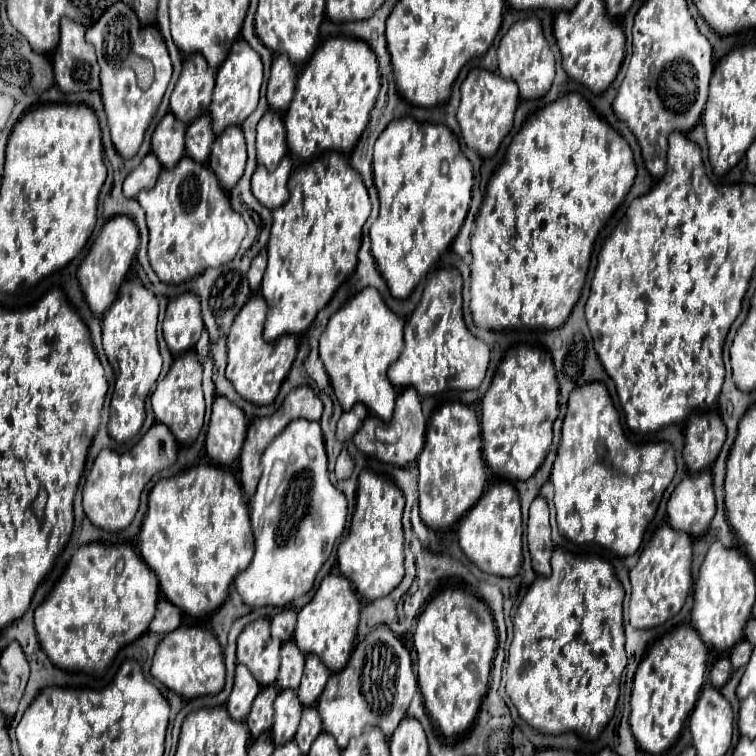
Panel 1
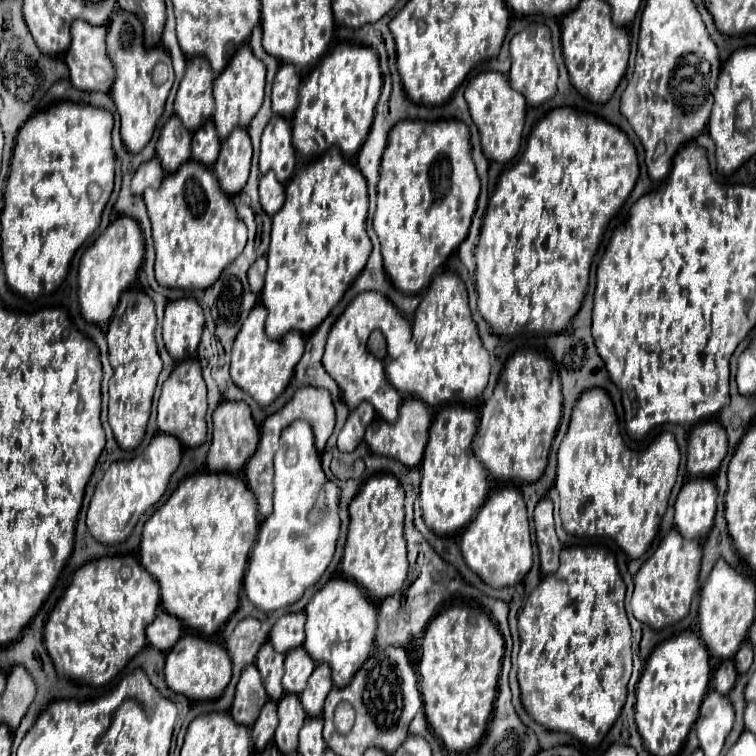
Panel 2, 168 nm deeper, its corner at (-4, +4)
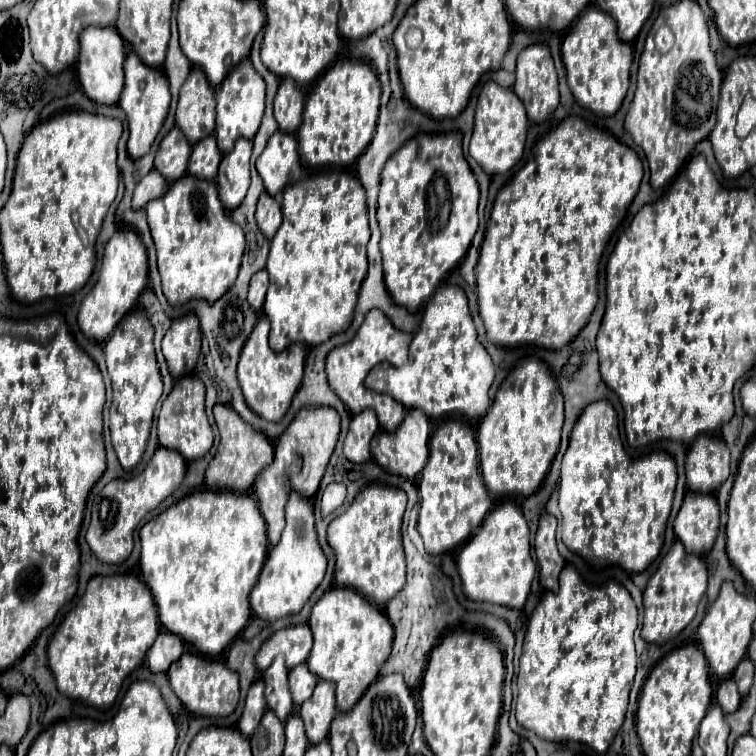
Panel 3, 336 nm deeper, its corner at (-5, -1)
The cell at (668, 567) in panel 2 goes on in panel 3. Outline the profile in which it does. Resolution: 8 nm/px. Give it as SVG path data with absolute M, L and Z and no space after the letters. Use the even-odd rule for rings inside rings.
M677 540L669 552L659 562L659 568L649 578L643 590L643 630L641 638L645 642L667 642L677 636L695 616L699 600L707 588L707 566L697 554L689 554L685 546Z

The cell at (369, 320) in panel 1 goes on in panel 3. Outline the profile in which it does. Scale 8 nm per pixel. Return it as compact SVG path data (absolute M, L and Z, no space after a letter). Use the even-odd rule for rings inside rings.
M369 310L357 334L349 342L329 352L327 364L325 364L327 382L331 390L341 398L341 402L349 408L351 414L359 414L365 408L371 408L375 410L381 428L385 428L387 432L395 432L395 428L399 428L399 424L403 422L403 416L407 414L403 404L393 400L389 394L377 394L371 388L367 388L365 378L371 372L371 368L377 366L379 362L389 362L391 366L403 366L407 362L407 350L411 340L413 336L403 330L397 330L381 310Z

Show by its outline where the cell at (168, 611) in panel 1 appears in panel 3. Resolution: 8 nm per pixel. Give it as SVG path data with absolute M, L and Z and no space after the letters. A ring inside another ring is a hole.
M161 630L155 644L149 648L145 664L151 672L167 672L167 668L183 654L183 640L167 630Z

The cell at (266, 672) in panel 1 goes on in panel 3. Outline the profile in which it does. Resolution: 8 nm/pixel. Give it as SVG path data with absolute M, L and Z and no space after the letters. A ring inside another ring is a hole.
M281 656L273 660L273 664L263 670L261 678L267 684L265 696L267 696L267 708L273 710L281 720L287 720L287 716L293 712L289 682L287 682L287 666Z

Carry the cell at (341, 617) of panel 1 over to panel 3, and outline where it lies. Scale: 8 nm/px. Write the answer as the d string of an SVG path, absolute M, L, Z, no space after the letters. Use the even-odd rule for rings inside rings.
M331 588L313 606L309 628L313 632L313 648L307 666L317 678L335 684L337 710L347 712L377 678L383 660L387 660L393 636L391 622L355 590Z

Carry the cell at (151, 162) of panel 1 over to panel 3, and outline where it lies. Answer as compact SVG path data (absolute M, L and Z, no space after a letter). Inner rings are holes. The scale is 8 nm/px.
M151 170L145 178L139 180L135 192L133 192L133 208L143 208L149 200L163 196L163 192L167 192L169 182L163 180L163 176L157 170Z

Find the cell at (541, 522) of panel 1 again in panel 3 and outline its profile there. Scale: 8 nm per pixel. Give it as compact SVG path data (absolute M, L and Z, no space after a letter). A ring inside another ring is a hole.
M543 512L535 536L535 556L539 562L539 580L547 590L553 592L559 590L559 572L565 566L565 560L557 552L555 530L557 530L557 518Z

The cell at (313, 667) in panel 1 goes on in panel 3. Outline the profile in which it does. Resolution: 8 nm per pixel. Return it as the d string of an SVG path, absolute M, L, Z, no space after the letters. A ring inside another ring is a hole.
M319 680L315 692L299 708L299 716L305 722L305 732L309 742L319 742L327 738L329 724L337 714L335 708L335 686L329 680Z

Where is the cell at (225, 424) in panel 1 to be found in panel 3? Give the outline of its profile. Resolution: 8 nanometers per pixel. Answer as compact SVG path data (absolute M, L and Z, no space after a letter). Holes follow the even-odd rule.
M217 404L213 408L213 414L215 414L219 434L221 434L221 442L219 442L215 458L207 466L205 484L209 488L229 488L229 490L245 492L251 488L257 472L261 472L267 464L271 464L273 444L269 444L269 438L263 432L255 430L251 424L247 424L233 408L225 404Z

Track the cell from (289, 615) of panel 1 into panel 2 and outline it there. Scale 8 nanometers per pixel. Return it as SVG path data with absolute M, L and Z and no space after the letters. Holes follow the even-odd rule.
M288 613L284 617L280 617L272 631L270 631L270 643L274 645L274 649L278 653L288 653L294 647L302 647L304 643L304 623L306 623L306 615L304 613Z

